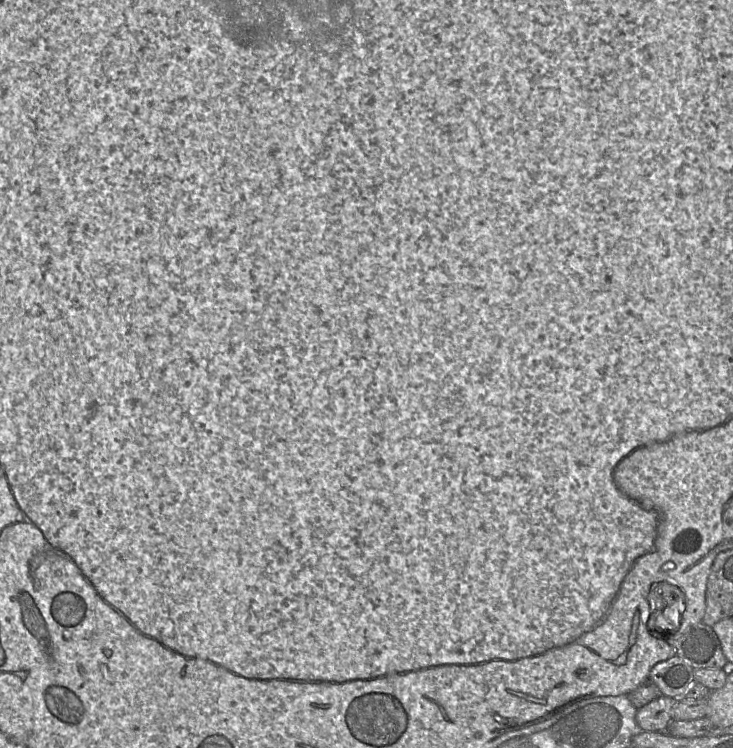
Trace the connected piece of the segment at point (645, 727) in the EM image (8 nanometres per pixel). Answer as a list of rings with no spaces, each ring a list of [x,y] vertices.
[[[659,696],[637,711],[636,722],[643,732],[666,732],[678,699]]]

